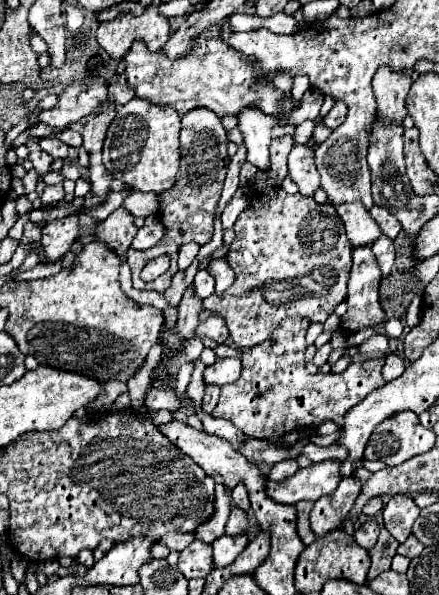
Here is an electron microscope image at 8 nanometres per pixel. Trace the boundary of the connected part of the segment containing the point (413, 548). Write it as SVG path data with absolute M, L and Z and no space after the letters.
M411 535L411 537L409 537L405 543L401 543L399 549L397 549L399 555L405 555L405 557L409 557L409 559L411 559L411 557L417 557L421 551L423 551L423 545L415 539L415 535Z

